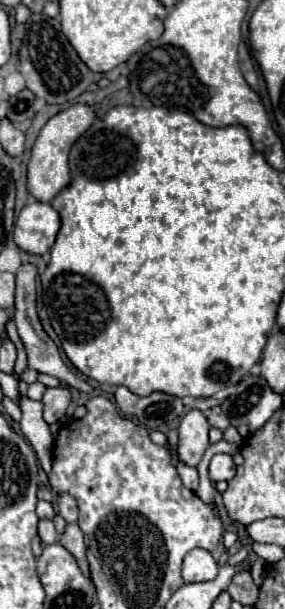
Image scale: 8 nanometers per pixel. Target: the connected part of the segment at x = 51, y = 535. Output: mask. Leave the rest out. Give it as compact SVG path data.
M41 518L39 520L39 536L41 536L41 540L45 544L57 542L57 532L55 532L55 526L53 526L51 520L47 520L47 518Z

